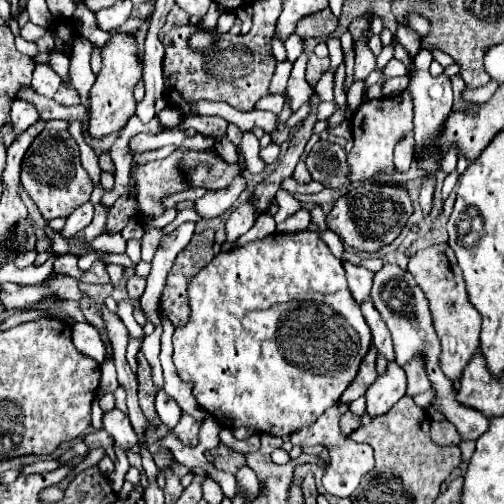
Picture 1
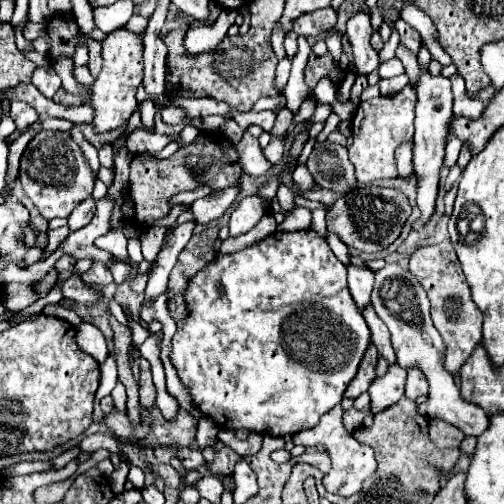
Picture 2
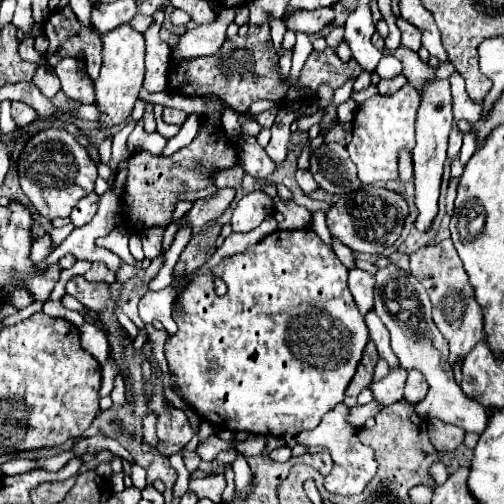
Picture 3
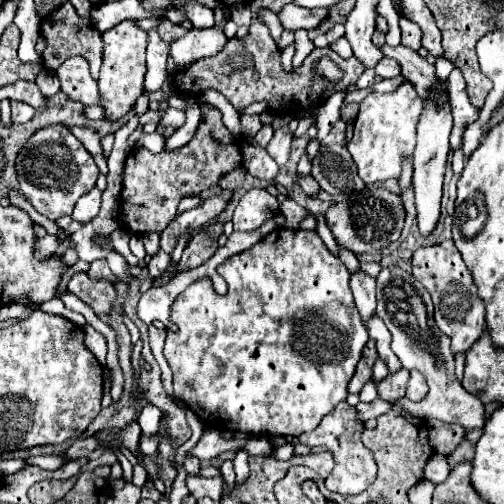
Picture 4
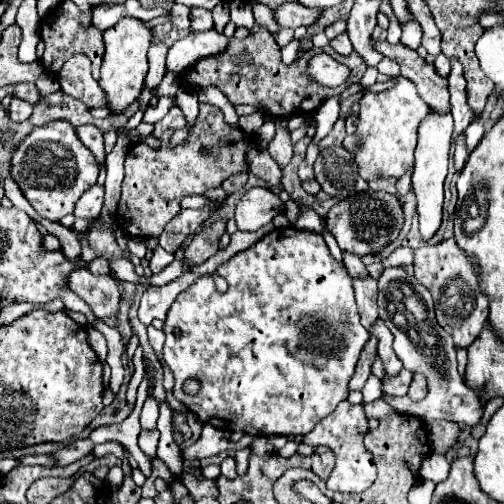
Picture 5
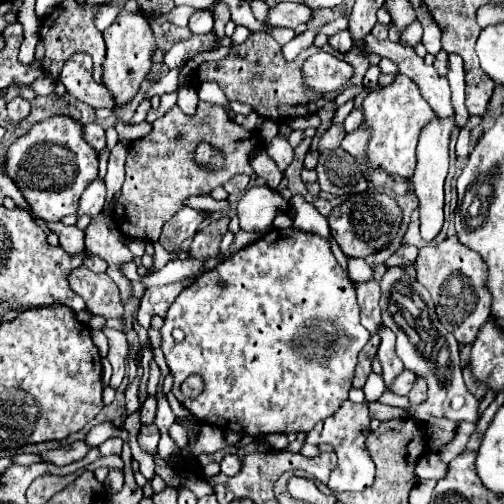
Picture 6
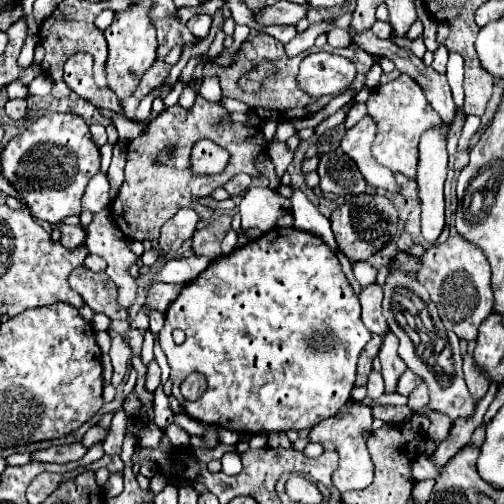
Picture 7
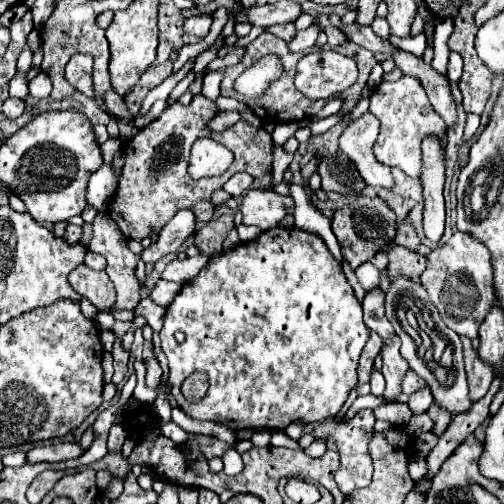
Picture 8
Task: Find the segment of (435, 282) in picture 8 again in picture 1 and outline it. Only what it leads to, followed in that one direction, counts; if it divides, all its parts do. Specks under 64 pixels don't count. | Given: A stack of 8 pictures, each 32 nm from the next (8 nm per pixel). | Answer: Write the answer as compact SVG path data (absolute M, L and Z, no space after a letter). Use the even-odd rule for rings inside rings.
M448 242L430 246L410 256L408 270L416 278L416 282L420 284L430 302L434 328L442 342L442 356L440 356L442 370L450 380L456 380L460 378L462 368L468 364L468 360L480 346L480 314L476 312L476 308L472 308L472 304L468 304L466 284L460 266L456 264L456 256L448 246Z

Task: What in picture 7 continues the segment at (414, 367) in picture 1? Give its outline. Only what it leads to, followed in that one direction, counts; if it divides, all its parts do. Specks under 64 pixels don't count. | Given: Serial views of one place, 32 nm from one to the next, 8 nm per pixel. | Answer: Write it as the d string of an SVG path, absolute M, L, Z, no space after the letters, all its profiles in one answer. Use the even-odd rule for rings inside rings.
M422 382L408 398L410 398L410 400L408 400L410 410L420 412L420 408L424 408L424 404L428 404L428 388L426 388L426 384Z

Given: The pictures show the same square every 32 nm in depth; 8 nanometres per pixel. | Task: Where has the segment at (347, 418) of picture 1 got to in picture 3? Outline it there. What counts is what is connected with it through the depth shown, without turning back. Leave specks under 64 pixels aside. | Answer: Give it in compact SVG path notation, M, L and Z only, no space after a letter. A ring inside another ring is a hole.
M376 400L370 402L370 404L356 404L354 408L350 408L348 422L350 422L352 426L356 426L356 428L362 428L368 418L374 418L374 416L376 416L380 410L384 410L384 408L386 408L386 406L376 404Z

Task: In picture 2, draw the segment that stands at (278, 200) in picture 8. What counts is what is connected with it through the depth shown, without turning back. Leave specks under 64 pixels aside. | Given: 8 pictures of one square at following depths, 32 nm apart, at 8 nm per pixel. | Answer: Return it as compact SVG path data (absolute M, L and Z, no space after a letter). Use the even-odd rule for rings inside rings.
M252 194L252 196L242 198L238 202L238 206L234 208L230 222L228 222L230 236L238 236L238 234L252 230L266 214L270 214L270 202L260 198L260 194Z

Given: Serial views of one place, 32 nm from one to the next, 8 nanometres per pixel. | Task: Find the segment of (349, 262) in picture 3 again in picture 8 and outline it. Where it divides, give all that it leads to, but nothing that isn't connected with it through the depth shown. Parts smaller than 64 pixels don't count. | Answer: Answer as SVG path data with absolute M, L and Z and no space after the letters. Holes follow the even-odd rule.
M370 262L364 264L364 268L358 268L356 272L358 282L362 284L362 288L368 292L370 288L380 288L380 270L374 268Z

